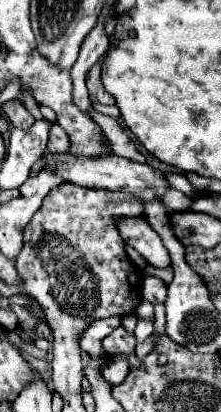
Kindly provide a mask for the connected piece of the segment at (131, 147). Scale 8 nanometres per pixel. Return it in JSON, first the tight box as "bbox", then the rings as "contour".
{"bbox":[89,107,146,163],"contour":[[[93,107],[89,109],[89,113],[91,113],[91,119],[103,129],[103,133],[107,135],[107,139],[111,141],[111,147],[113,147],[113,153],[115,153],[115,155],[133,159],[135,162],[146,163],[145,155],[141,155],[141,153],[137,151],[133,139],[131,139],[129,133],[119,125],[117,119],[107,117],[107,115],[101,115],[101,113],[97,113]]]}

